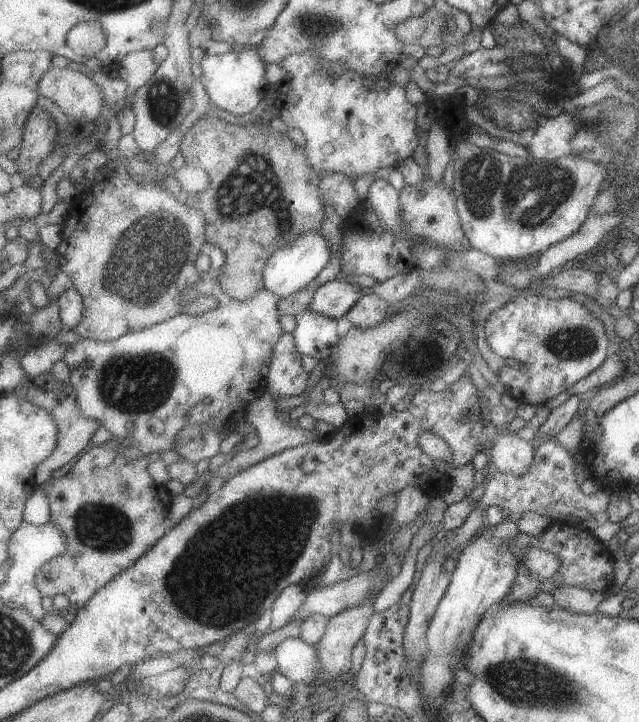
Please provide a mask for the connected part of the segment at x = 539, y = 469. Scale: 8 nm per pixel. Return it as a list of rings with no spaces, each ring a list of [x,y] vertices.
[[[547,440],[534,450],[531,466],[523,476],[497,472],[491,479],[486,479],[487,490],[481,498],[479,510],[487,510],[493,504],[500,509],[514,512],[533,511],[537,514],[548,516],[553,520],[554,516],[571,516],[575,510],[583,508],[588,514],[596,512],[607,512],[609,495],[603,493],[601,496],[585,496],[575,480],[575,461],[573,456],[556,440]]]

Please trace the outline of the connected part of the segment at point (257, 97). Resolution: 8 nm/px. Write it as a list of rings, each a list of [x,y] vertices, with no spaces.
[[[235,48],[228,53],[214,56],[204,55],[201,61],[203,68],[201,82],[213,105],[229,111],[233,115],[243,116],[243,114],[255,110],[257,104],[267,94],[270,86],[265,78],[267,64],[258,49]]]

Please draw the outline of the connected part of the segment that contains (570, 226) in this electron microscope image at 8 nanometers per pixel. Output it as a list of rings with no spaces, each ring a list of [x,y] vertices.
[[[464,139],[458,140],[456,154],[458,157],[456,159],[456,163],[454,164],[453,185],[455,186],[455,192],[457,192],[457,210],[461,218],[463,230],[465,231],[465,234],[474,249],[483,251],[485,254],[490,254],[497,260],[501,260],[501,258],[519,259],[525,258],[525,256],[538,254],[542,250],[552,246],[552,244],[560,242],[560,240],[567,238],[570,234],[577,232],[577,229],[587,218],[587,212],[589,212],[589,208],[591,208],[591,204],[593,204],[593,200],[598,192],[601,180],[608,179],[609,173],[607,166],[603,166],[603,164],[595,164],[595,162],[591,162],[591,160],[585,160],[585,158],[581,158],[581,154],[573,154],[573,156],[571,156],[571,154],[567,154],[567,156],[561,156],[560,159],[556,159],[552,162],[537,160],[533,157],[528,157],[525,159],[510,157],[506,154],[491,149],[478,148],[477,146],[471,144],[471,142],[467,142]]]

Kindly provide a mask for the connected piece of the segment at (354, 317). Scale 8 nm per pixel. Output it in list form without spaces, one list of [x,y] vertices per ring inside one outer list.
[[[375,293],[363,294],[361,300],[351,308],[346,318],[359,328],[373,328],[379,326],[389,310],[389,302],[384,298],[379,298]]]

